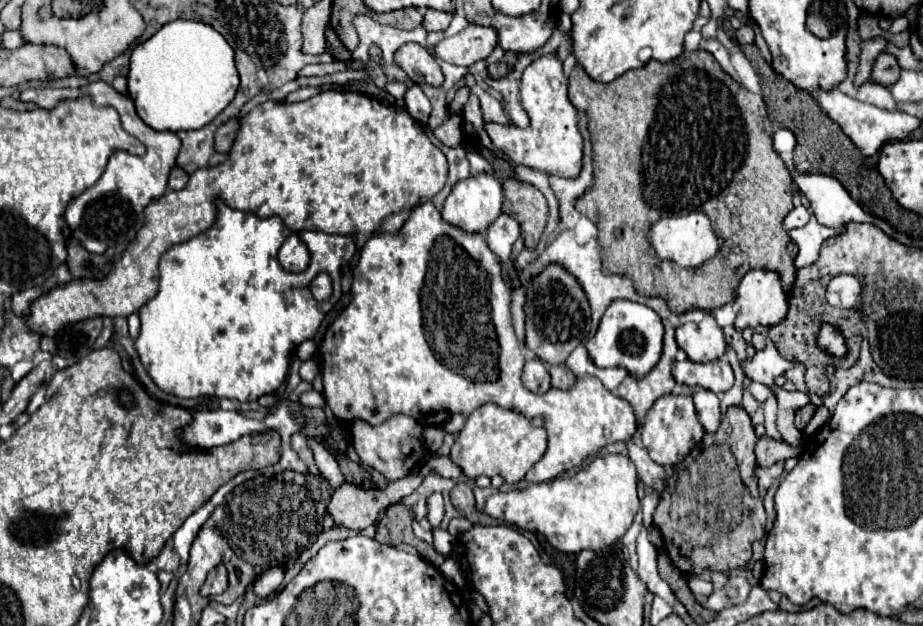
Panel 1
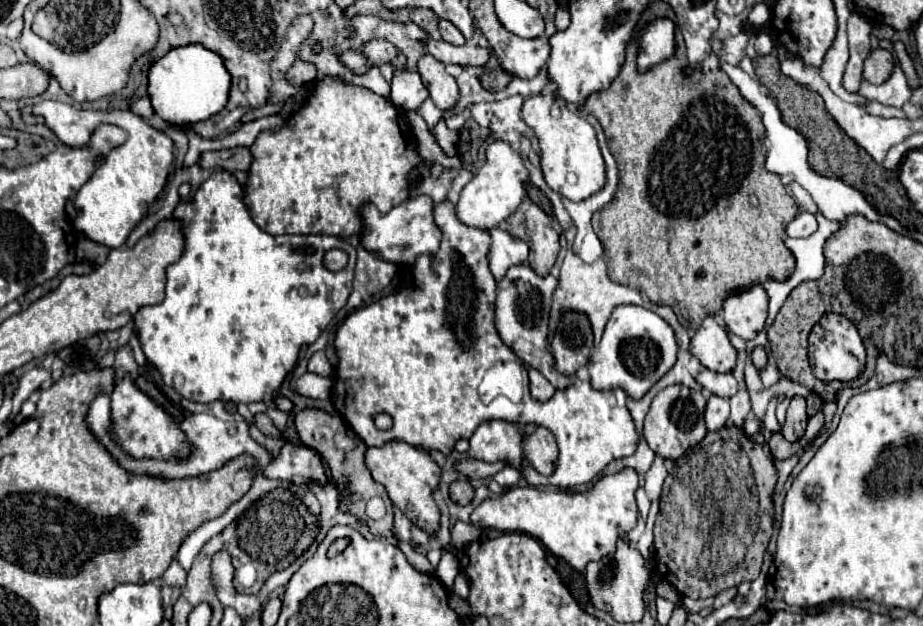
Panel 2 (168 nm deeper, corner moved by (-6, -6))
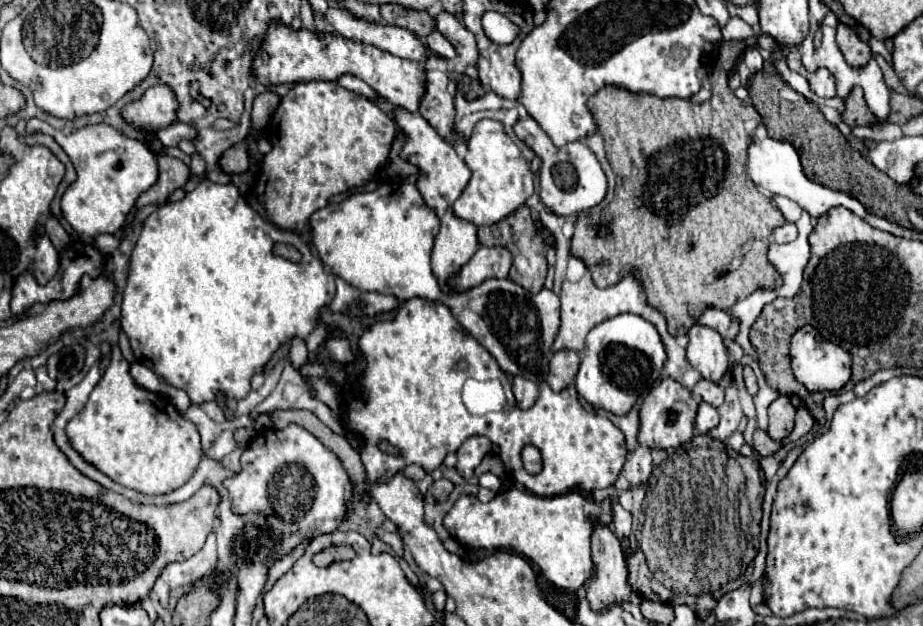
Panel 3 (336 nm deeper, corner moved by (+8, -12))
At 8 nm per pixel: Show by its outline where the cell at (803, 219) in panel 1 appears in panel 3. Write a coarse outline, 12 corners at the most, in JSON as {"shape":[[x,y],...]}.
{"shape":[[784,224],[774,230],[774,242],[792,242],[798,236],[794,224]]}

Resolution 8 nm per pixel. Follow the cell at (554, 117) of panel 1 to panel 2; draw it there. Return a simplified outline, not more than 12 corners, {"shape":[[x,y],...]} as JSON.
{"shape":[[558,96],[524,100],[540,168],[580,202],[602,190],[596,132]]}

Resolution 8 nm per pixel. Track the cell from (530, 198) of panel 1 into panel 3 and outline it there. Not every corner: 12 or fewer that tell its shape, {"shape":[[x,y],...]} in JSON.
{"shape":[[528,206],[482,226],[478,242],[514,256],[518,284],[536,294],[546,250]]}

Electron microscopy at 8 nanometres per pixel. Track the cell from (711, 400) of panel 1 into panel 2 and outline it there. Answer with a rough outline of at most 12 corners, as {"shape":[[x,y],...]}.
{"shape":[[710,396],[706,404],[706,428],[724,428],[730,416],[728,400]]}

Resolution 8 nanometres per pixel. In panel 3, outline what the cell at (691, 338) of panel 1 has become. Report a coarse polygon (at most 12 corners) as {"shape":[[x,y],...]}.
{"shape":[[706,326],[690,328],[686,358],[704,380],[728,372],[722,336]]}

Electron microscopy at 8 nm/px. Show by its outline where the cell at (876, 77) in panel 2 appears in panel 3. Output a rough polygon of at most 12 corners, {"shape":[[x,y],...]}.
{"shape":[[838,22],[836,42],[850,66],[872,58],[870,46],[852,26]]}

